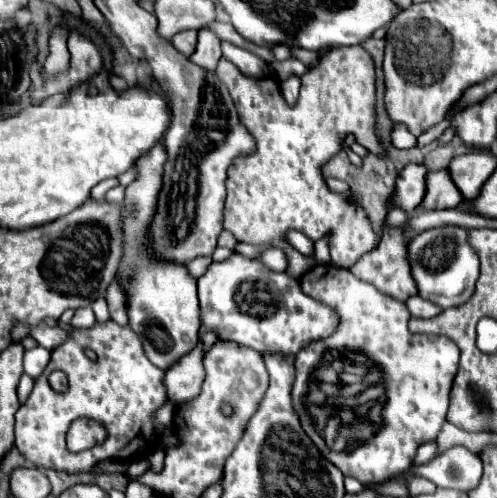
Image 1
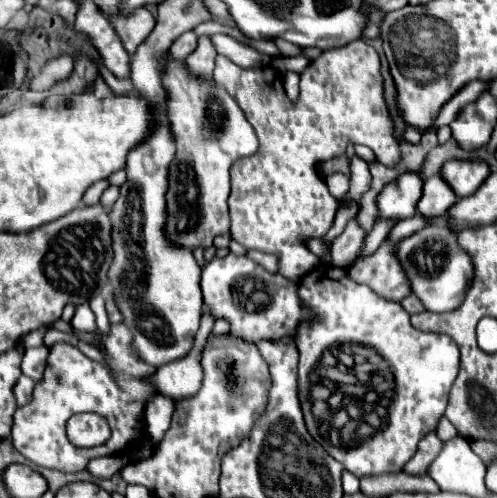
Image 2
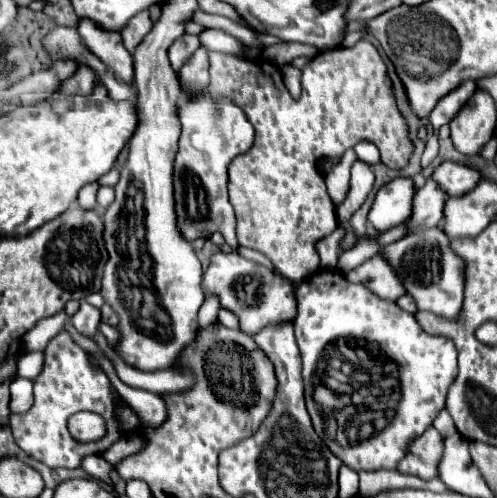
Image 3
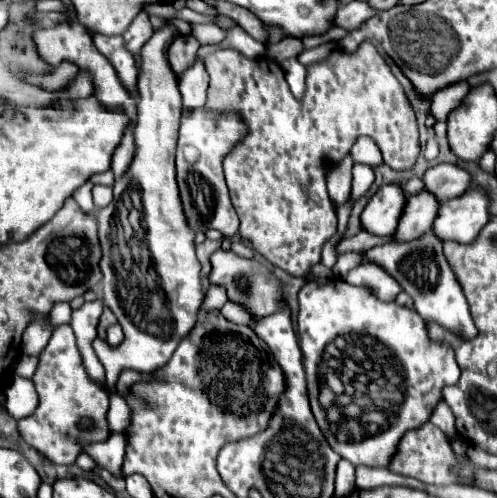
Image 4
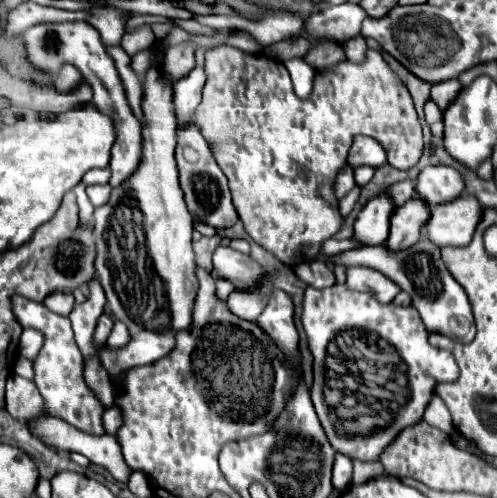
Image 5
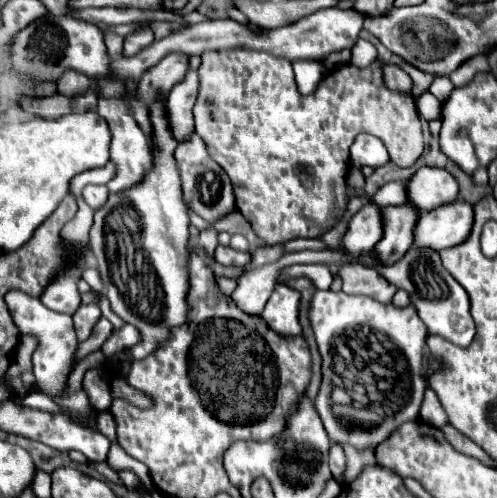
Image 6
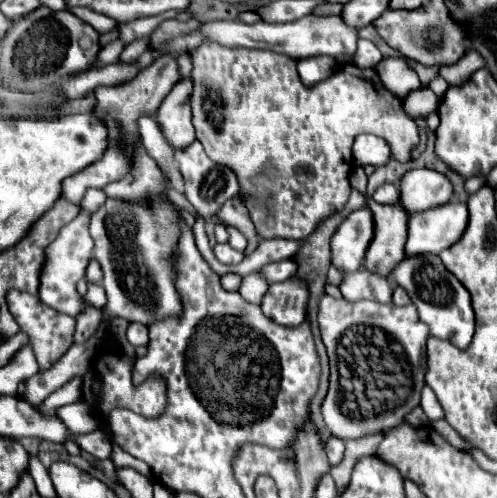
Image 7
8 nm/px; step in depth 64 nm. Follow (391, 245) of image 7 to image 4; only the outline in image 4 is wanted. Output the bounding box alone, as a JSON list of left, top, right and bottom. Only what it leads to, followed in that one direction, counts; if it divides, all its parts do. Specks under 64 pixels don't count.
[394,190,438,242]

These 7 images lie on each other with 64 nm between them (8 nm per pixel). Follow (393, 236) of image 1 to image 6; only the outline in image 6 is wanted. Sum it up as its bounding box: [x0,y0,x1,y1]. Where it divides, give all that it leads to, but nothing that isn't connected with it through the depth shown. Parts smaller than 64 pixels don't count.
[340,264,398,302]

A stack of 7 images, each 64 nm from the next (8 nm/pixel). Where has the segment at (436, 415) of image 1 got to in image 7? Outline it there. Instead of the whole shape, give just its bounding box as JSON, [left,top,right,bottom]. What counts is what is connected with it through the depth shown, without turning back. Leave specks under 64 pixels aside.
[318,296,428,440]

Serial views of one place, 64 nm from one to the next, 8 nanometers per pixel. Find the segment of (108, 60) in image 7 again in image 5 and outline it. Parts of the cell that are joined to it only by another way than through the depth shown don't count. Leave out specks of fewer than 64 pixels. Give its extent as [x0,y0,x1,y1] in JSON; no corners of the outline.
[90,8,124,46]

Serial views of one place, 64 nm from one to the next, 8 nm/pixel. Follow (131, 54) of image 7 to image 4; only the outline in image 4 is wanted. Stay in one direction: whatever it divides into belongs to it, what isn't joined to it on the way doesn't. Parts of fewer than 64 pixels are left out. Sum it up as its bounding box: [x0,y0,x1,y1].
[124,12,154,52]

